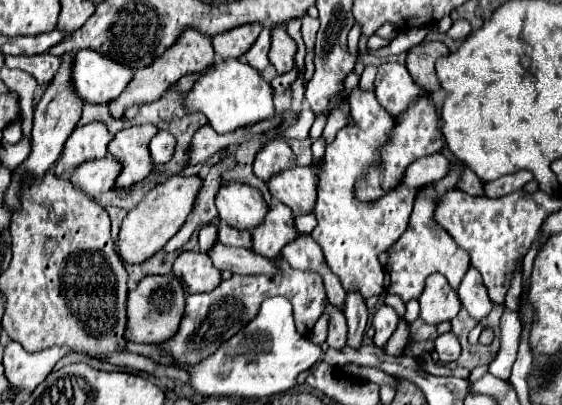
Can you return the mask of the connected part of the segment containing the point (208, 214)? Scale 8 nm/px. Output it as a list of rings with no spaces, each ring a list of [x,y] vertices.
[[[231,153],[223,158],[218,164],[210,168],[209,173],[204,178],[203,186],[199,191],[195,206],[193,207],[191,214],[189,214],[189,218],[187,218],[185,224],[179,228],[179,232],[171,238],[171,242],[169,242],[163,250],[167,250],[167,252],[179,250],[179,248],[191,238],[191,234],[193,234],[199,226],[210,223],[211,220],[217,217],[218,212],[215,205],[215,197],[222,183],[220,174],[222,170],[232,170],[234,167],[235,156]]]

